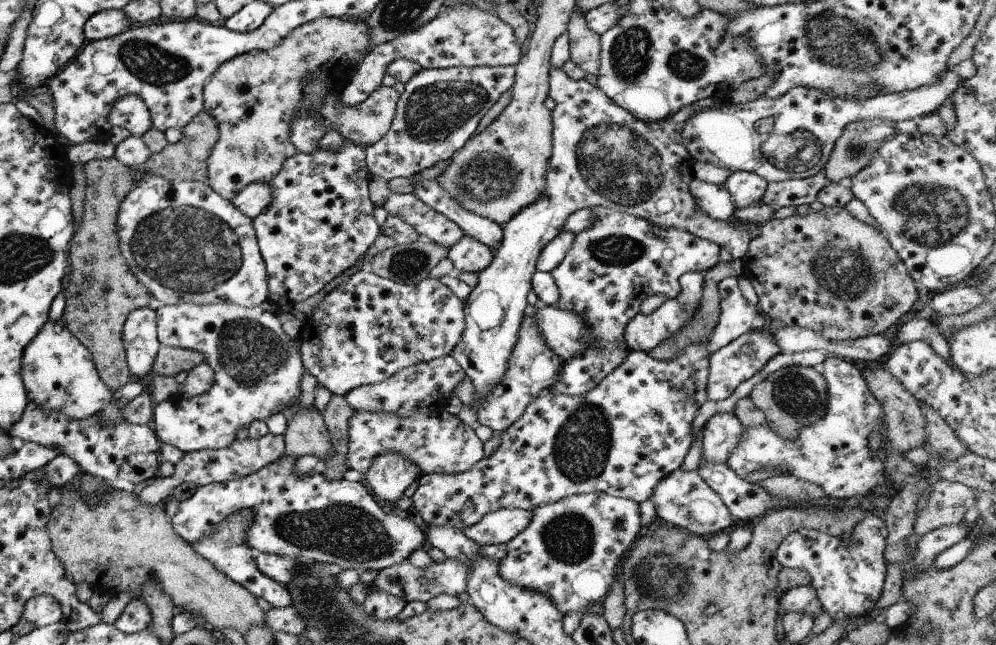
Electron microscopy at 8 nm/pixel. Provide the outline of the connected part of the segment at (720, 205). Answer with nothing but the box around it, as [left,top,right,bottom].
[689,178,736,220]

